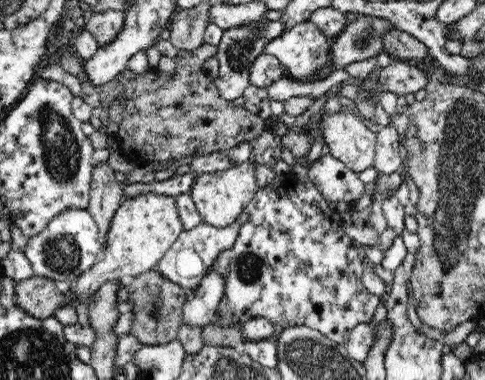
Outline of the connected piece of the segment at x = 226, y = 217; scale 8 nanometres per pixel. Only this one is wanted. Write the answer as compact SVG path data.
M248 160L227 169L227 171L215 171L214 173L197 175L189 195L195 202L197 212L199 212L203 223L224 228L231 225L239 217L241 211L246 209L258 189L255 163Z

